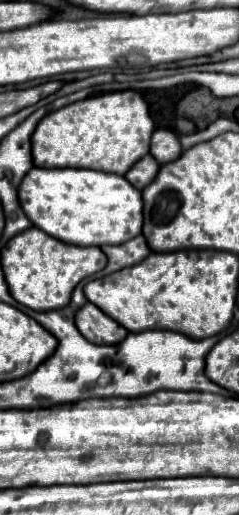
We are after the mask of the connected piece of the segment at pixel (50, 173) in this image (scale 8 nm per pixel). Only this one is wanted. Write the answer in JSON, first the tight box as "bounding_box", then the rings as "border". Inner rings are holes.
{"bounding_box":[19,168,143,244],"border":[[[33,168],[19,186],[19,200],[33,226],[67,244],[121,244],[143,232],[141,192],[125,176],[111,172],[87,168]]]}

